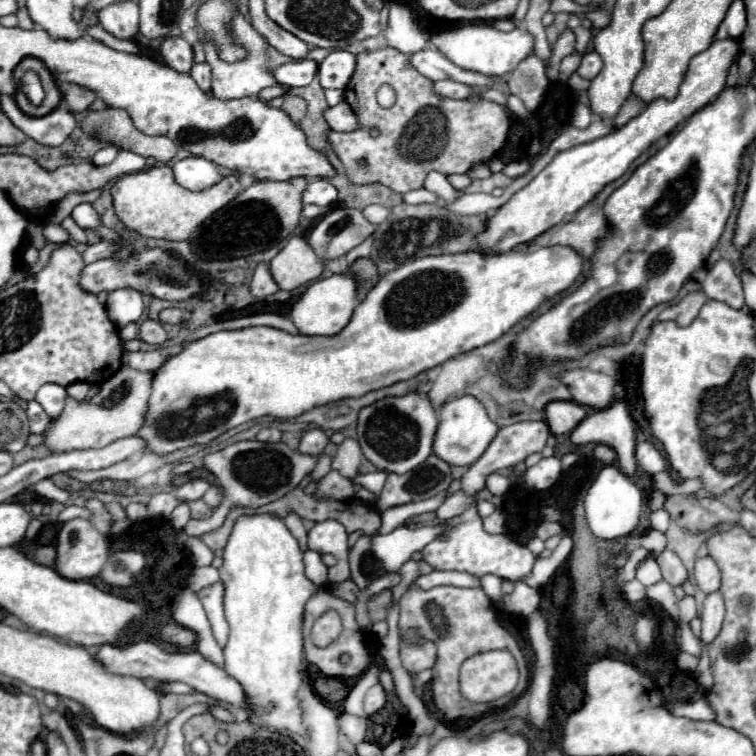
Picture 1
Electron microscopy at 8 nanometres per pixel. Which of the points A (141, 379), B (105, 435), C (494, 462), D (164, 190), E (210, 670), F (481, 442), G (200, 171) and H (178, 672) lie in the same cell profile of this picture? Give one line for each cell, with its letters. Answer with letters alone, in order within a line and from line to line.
A B
C
D
E H
F
G

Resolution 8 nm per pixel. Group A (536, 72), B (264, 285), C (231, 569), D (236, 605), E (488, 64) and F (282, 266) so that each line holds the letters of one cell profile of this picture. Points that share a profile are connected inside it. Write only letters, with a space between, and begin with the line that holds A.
A
B
C D
E
F

